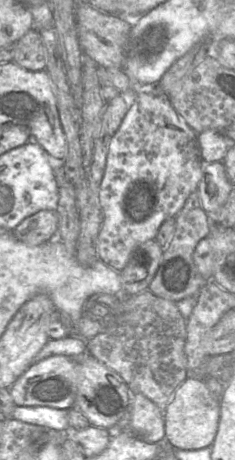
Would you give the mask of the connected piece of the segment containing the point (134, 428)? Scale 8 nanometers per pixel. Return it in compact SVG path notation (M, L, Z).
M131 394L131 419L128 430L148 443L164 443L164 412L142 394Z

